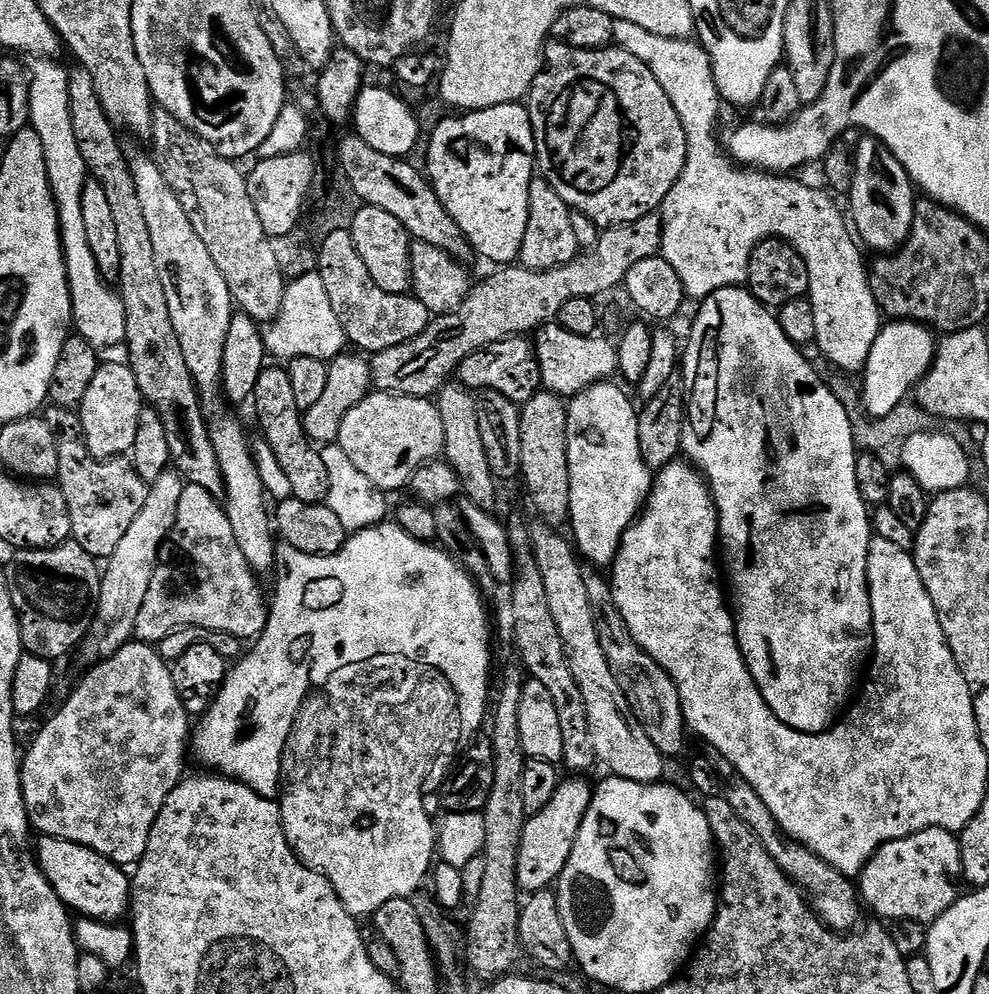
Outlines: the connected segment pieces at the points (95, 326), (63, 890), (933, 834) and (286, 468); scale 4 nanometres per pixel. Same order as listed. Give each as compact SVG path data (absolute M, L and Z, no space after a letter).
M40 58L37 59L35 63L36 65L31 65L30 68L30 79L32 82L32 85L30 86L30 114L32 115L30 127L36 131L38 138L42 138L42 150L46 157L47 168L52 168L52 174L49 178L52 183L52 192L56 195L56 209L60 214L60 240L64 244L64 261L68 266L68 285L70 286L70 298L72 299L72 322L75 331L82 338L86 338L86 342L90 342L90 346L94 346L98 350L104 350L104 348L116 348L119 344L121 347L126 341L126 306L124 305L124 299L120 296L119 291L117 291L115 287L111 288L111 286L104 281L105 273L102 271L93 251L90 250L90 241L86 238L86 222L82 218L82 190L84 189L84 183L90 178L90 173L86 166L86 162L82 162L82 154L78 154L78 142L74 142L74 126L72 125L72 119L70 118L69 71L66 68L59 68L59 66L56 65L57 61L52 58Z
M41 835L35 841L34 851L36 861L54 886L58 898L73 913L80 912L76 914L89 920L107 922L120 922L129 915L132 881L121 865L78 842L66 842L66 838Z
M927 828L921 832L910 834L906 838L898 838L894 842L886 842L870 858L858 877L858 892L863 903L868 904L880 917L888 922L897 920L913 920L919 924L930 926L950 906L954 906L962 895L962 850L957 833L947 832L941 828Z
M273 365L266 366L259 375L252 399L253 405L256 404L261 437L272 448L280 467L287 475L292 487L292 498L311 504L325 503L329 494L330 474L327 473L319 449L314 447L305 434L303 412L295 399L287 369Z

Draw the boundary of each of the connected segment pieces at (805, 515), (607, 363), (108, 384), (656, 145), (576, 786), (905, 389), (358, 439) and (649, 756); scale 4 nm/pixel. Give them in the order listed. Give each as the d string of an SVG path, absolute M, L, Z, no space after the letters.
M747 287L714 290L714 294L699 301L697 308L700 309L696 312L696 321L688 336L688 345L685 348L683 345L682 348L682 376L684 372L684 380L688 383L682 452L692 467L704 477L712 501L716 504L722 564L723 567L724 564L728 567L729 576L726 576L726 580L727 583L728 580L732 583L730 596L734 604L736 599L737 604L737 608L736 604L734 608L736 641L754 682L760 688L762 698L766 698L770 710L774 710L777 718L799 732L827 732L837 723L838 717L853 699L852 687L855 686L856 679L857 684L861 679L862 669L874 648L868 589L868 555L874 533L869 505L865 504L862 494L858 494L858 480L854 478L858 449L856 440L852 437L850 418L842 402L838 402L838 398L824 383L821 373L815 372L811 362L800 353L803 351L792 344L786 334L782 334L779 319L762 302L758 302L758 298L754 298Z
M553 322L545 324L535 333L534 347L541 385L561 398L577 396L592 384L611 381L618 372L616 344L608 341L603 334L570 334L570 330L566 330L559 322Z
M124 362L101 363L90 382L90 390L86 390L86 398L82 398L78 409L84 441L94 459L110 460L131 453L134 438L138 435L141 407L138 378L134 378L131 367Z
M559 42L549 43L544 49L541 70L527 94L526 107L534 130L539 175L548 180L550 186L554 186L554 190L558 190L558 198L562 198L562 202L566 202L573 212L581 212L588 216L590 222L596 224L600 230L622 226L626 222L638 222L638 218L653 215L664 203L666 194L670 192L674 182L678 182L686 166L686 130L682 130L682 118L678 118L678 110L674 110L674 104L667 97L666 90L662 90L658 78L650 74L650 66L646 66L646 62L634 58L634 54L619 46L578 50L574 46L566 46Z
M561 779L558 790L554 790L554 798L546 802L541 812L525 820L518 850L518 882L521 893L531 894L551 889L559 881L562 870L566 870L566 862L570 862L578 830L586 818L586 810L590 810L594 791L593 785L588 785L584 780L587 779Z
M911 320L885 323L876 335L868 361L864 364L863 411L869 416L885 416L899 404L905 403L910 393L932 367L932 361L936 359L937 347L937 333L925 324L914 324Z
M373 390L342 418L338 443L360 473L384 493L392 494L395 488L405 487L423 464L443 453L442 418L431 399Z
M533 523L530 531L530 550L538 562L538 570L542 570L550 615L558 626L558 634L562 634L570 674L574 674L574 682L578 682L578 690L582 690L582 699L586 702L586 718L590 722L590 738L594 742L597 761L605 764L609 768L607 771L618 778L639 784L661 783L665 779L666 757L654 742L650 742L646 730L642 730L634 710L630 710L630 702L626 702L626 694L622 694L622 686L618 686L618 678L614 678L610 670L610 662L606 662L606 654L602 654L594 610L586 595L586 581L582 578L582 560L573 541L549 524Z

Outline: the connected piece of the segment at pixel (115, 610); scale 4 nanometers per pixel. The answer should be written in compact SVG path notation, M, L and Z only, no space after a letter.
M169 470L162 474L162 478L158 478L158 482L150 485L142 514L134 518L130 530L126 530L126 538L122 538L118 550L114 550L114 554L106 561L100 582L100 608L96 612L94 632L95 635L108 636L112 646L126 644L133 639L138 610L142 610L146 590L150 590L152 572L161 559L160 547L166 544L176 521L178 502L182 499L185 483L179 472Z

